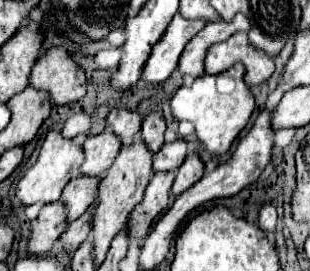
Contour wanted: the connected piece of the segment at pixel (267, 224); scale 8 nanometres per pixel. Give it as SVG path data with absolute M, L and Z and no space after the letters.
M263 204L259 210L259 228L265 230L267 234L275 232L275 224L277 224L277 210L273 204Z

